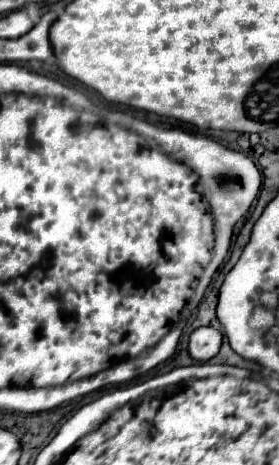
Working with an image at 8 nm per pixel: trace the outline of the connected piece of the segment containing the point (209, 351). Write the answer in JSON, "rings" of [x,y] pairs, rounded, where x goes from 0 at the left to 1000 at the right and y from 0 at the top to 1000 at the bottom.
{"rings":[[[756,701],[706,705],[677,727],[677,761],[685,761],[685,770],[720,774],[720,778],[763,770],[792,748],[792,731],[799,731],[799,723],[792,723],[785,710],[771,710]]]}

